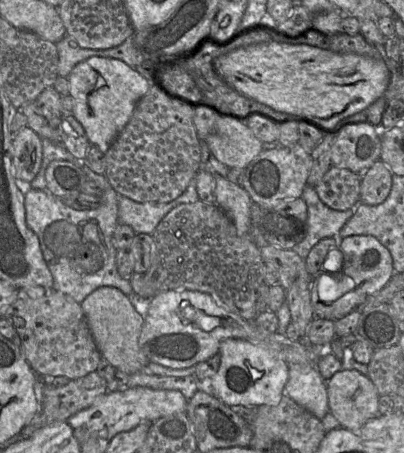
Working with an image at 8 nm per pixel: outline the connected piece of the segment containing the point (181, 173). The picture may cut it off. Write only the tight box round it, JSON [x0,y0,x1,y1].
[105,85,201,203]

